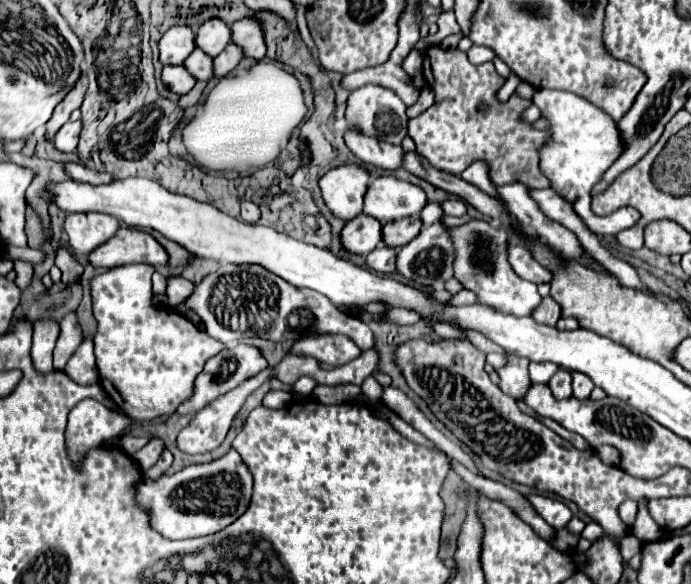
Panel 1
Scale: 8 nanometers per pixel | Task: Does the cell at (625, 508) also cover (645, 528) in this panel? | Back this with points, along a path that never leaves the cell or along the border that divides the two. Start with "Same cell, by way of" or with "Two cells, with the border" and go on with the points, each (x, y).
Two cells, with the border (630, 527), (634, 524), (634, 521), (636, 521), (636, 517), (638, 516), (638, 502)

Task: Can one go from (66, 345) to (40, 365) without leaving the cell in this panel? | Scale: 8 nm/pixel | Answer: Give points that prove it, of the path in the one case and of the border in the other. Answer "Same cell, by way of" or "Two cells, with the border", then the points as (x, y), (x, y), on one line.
Two cells, with the border (54, 370), (53, 350), (55, 348), (55, 344), (60, 332), (59, 323)

